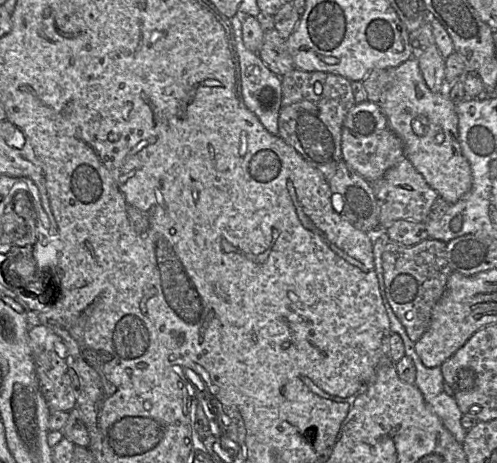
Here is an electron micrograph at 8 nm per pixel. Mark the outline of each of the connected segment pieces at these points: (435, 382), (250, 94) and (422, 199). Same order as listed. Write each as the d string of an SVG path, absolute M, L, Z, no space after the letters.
M384 295L384 300L382 301L390 320L391 333L397 333L401 336L405 347L405 355L414 362L416 368L415 386L421 391L425 403L438 416L443 426L453 435L457 442L463 443L467 432L460 422L463 414L454 397L444 391L444 378L441 367L427 368L422 363L415 350L415 343L409 338L402 323L394 314L387 295Z
M239 15L230 19L235 38L235 47L240 67L241 93L245 106L255 114L264 128L272 135L279 134L278 117L282 99L281 78L274 74L260 59L249 51L242 39L242 18Z
M406 158L386 170L378 180L372 183L372 188L379 207L380 228L383 231L397 220L426 222L433 203L439 197Z

